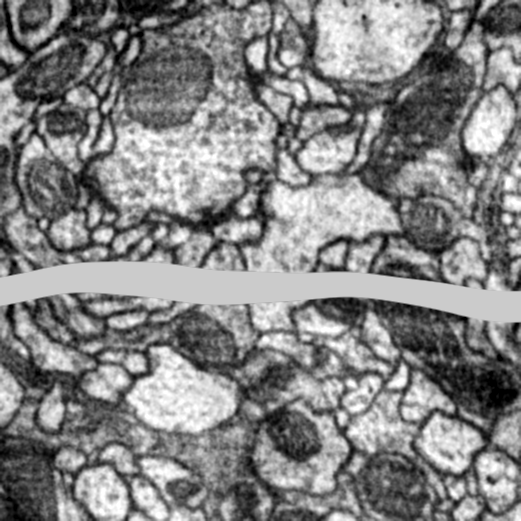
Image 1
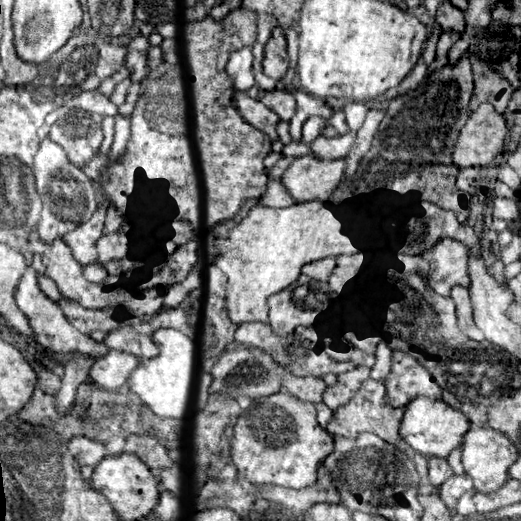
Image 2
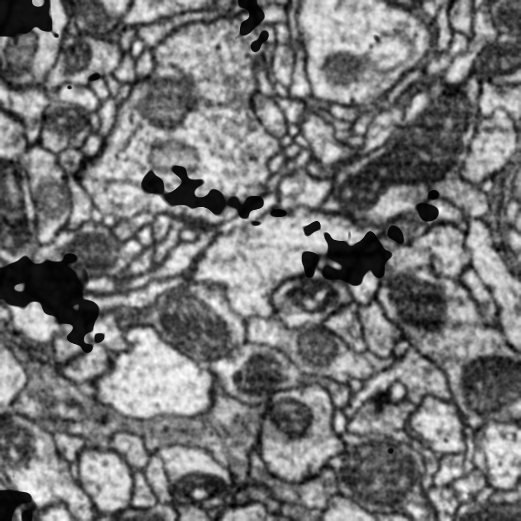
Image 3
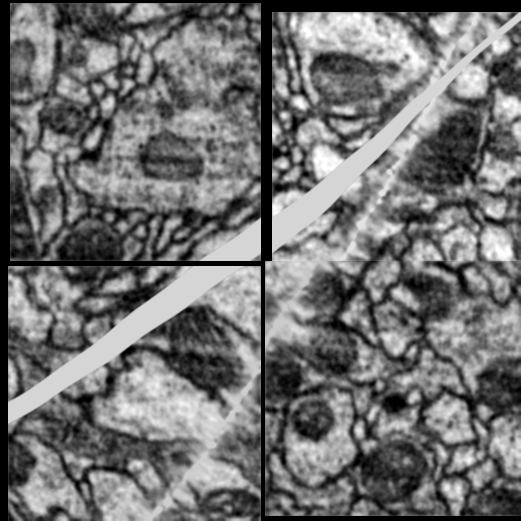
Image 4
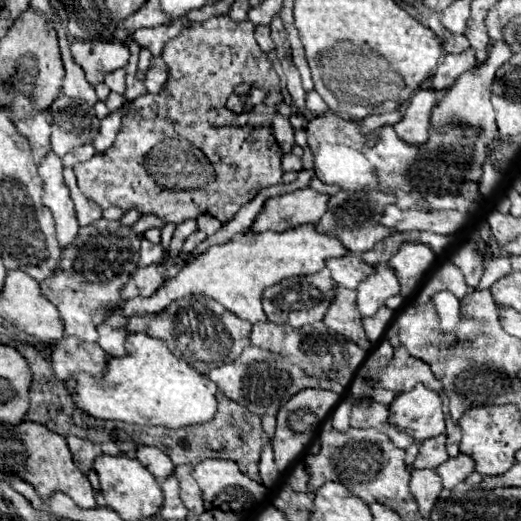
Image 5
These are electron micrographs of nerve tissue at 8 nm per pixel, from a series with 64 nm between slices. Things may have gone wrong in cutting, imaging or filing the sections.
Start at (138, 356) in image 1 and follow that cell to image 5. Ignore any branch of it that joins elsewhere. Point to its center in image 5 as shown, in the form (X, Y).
(112, 332)

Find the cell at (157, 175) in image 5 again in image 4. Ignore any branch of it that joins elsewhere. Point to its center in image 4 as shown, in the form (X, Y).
(214, 150)

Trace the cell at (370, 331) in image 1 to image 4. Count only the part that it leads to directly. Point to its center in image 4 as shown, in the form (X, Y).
(396, 329)

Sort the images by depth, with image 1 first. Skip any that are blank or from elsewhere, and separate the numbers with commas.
1, 2, 3, 4, 5

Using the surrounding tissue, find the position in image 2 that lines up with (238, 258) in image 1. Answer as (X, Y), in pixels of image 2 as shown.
(224, 277)

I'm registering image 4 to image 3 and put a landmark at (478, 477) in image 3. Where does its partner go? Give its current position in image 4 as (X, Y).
(489, 468)

